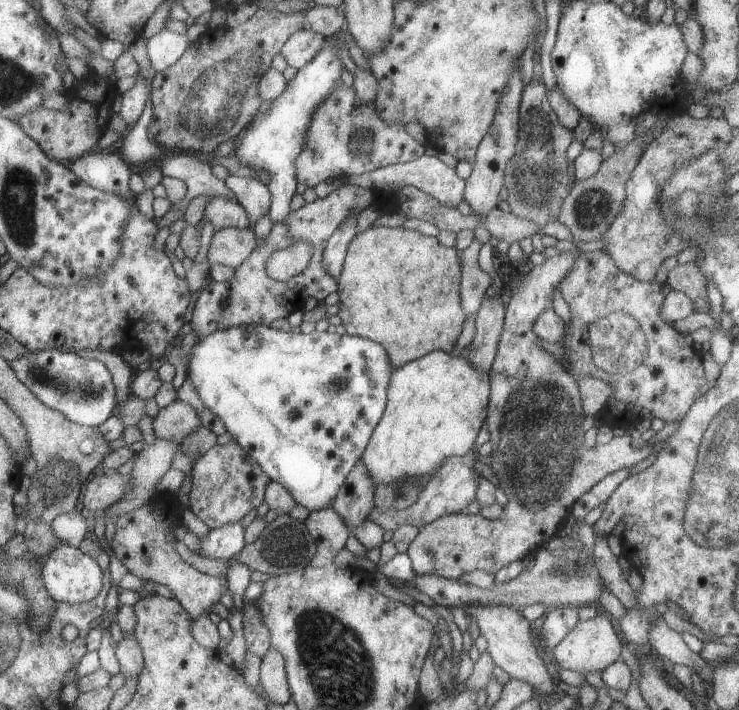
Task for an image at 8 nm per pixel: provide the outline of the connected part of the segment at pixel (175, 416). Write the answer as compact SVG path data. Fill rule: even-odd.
M178 401L162 408L154 419L154 433L160 440L174 440L182 444L184 438L202 426L202 420L196 410Z

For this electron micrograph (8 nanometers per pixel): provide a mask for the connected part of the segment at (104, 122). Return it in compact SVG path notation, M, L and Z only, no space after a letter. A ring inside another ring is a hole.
M91 72L86 78L79 80L68 96L67 103L61 110L49 110L43 105L32 108L30 112L22 114L17 124L24 128L26 134L41 146L41 150L56 162L72 162L83 155L87 155L96 147L102 132L108 126L110 106L120 95L116 83Z

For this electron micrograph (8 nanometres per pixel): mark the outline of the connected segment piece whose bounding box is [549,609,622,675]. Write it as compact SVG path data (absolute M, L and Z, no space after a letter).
M604 610L598 613L595 618L590 620L579 621L576 627L568 632L568 635L549 653L560 664L562 669L573 670L574 672L603 672L608 666L613 665L620 656L622 650L622 642L616 636L614 626L610 624L610 620L604 616Z

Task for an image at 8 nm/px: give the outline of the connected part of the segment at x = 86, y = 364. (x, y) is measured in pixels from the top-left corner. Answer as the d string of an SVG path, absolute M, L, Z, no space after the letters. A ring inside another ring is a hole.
M48 348L28 350L22 358L10 362L10 366L22 384L45 406L60 411L70 422L100 427L118 410L112 374L100 360L88 360L60 348Z

